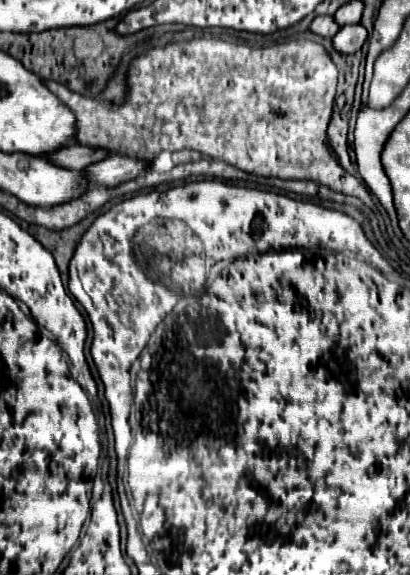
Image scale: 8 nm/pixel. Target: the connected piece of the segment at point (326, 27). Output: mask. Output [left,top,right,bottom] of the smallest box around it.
[310,16,340,38]

